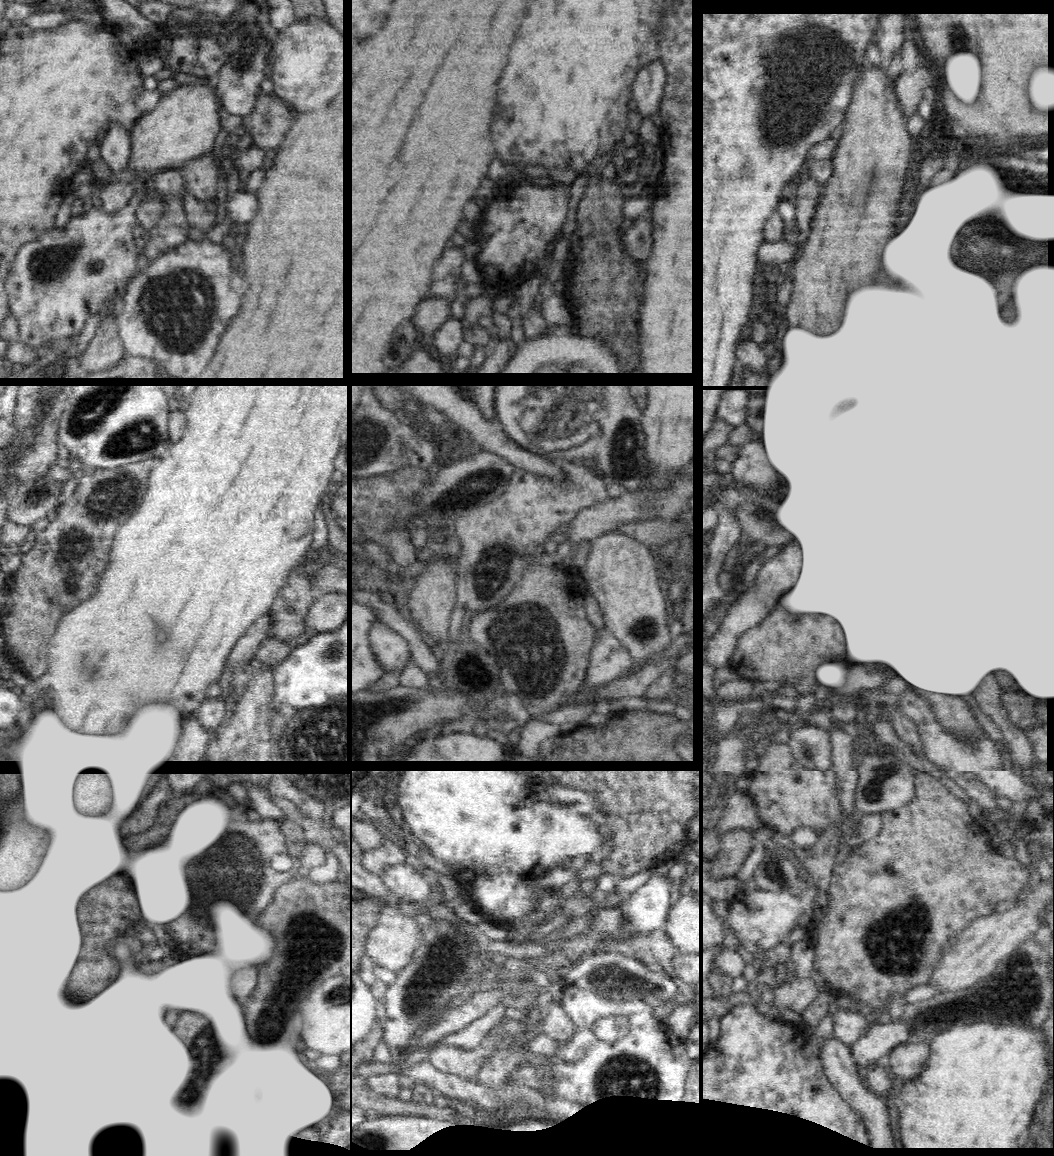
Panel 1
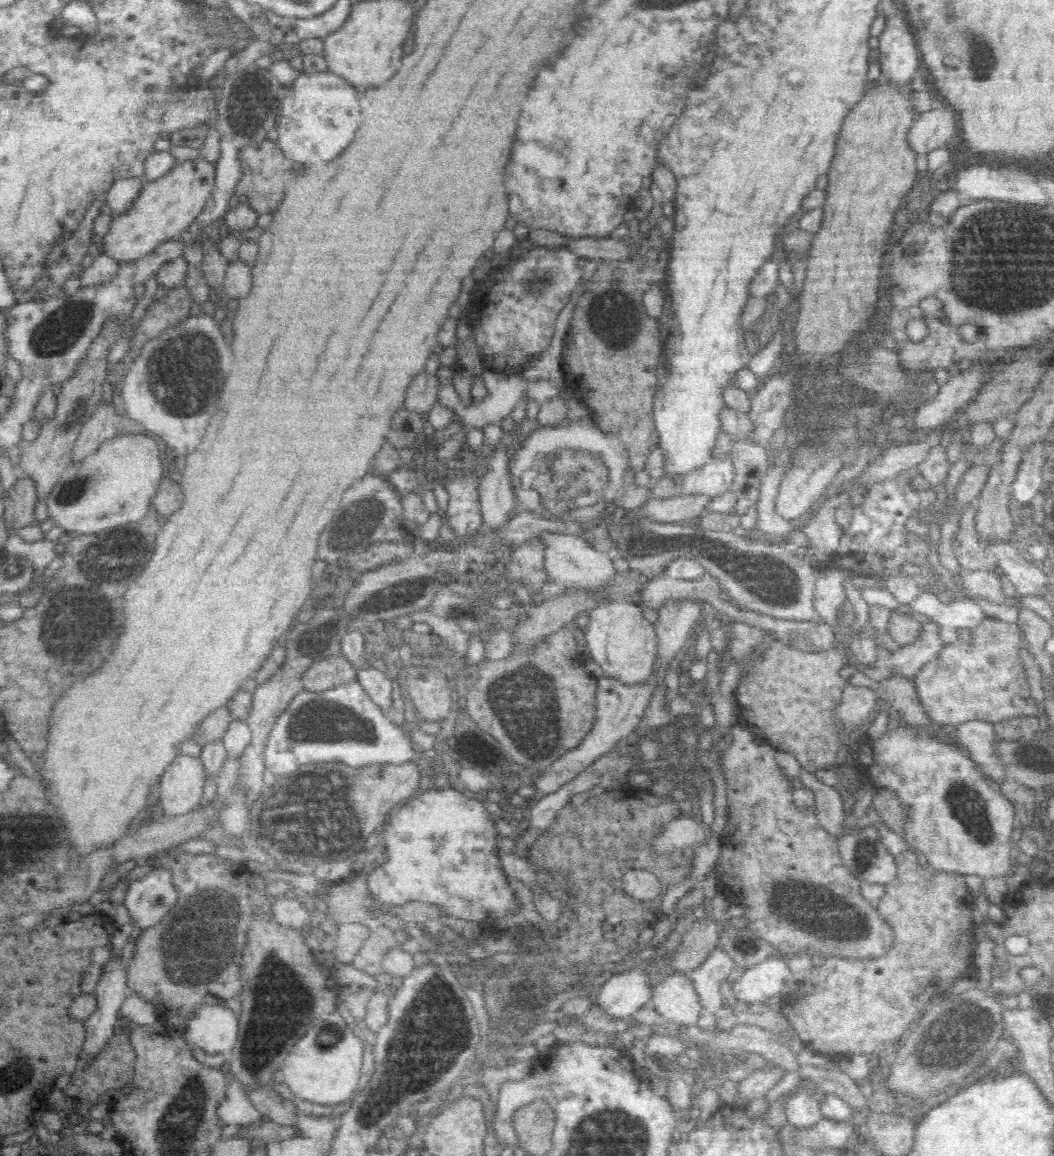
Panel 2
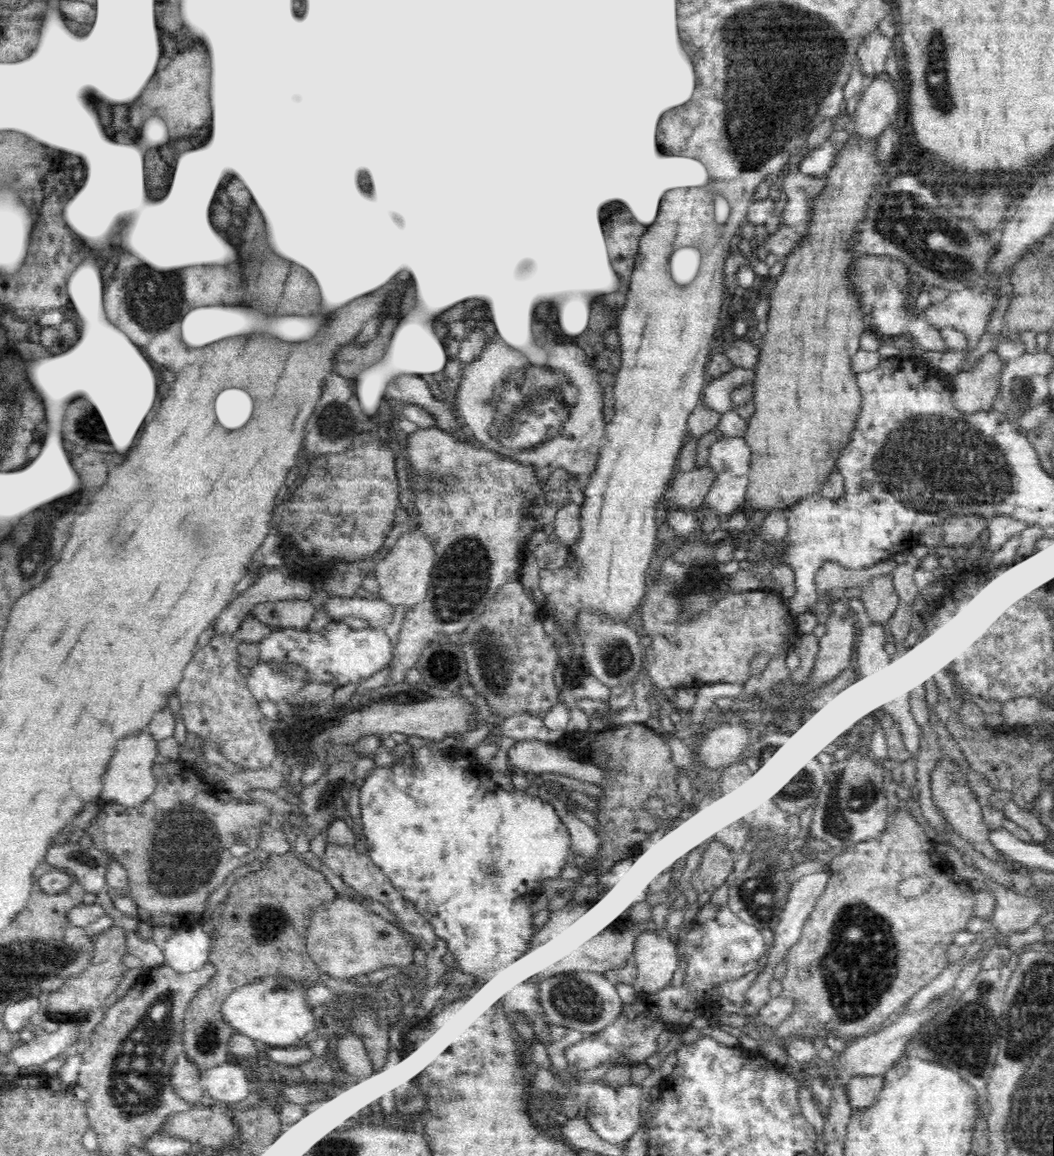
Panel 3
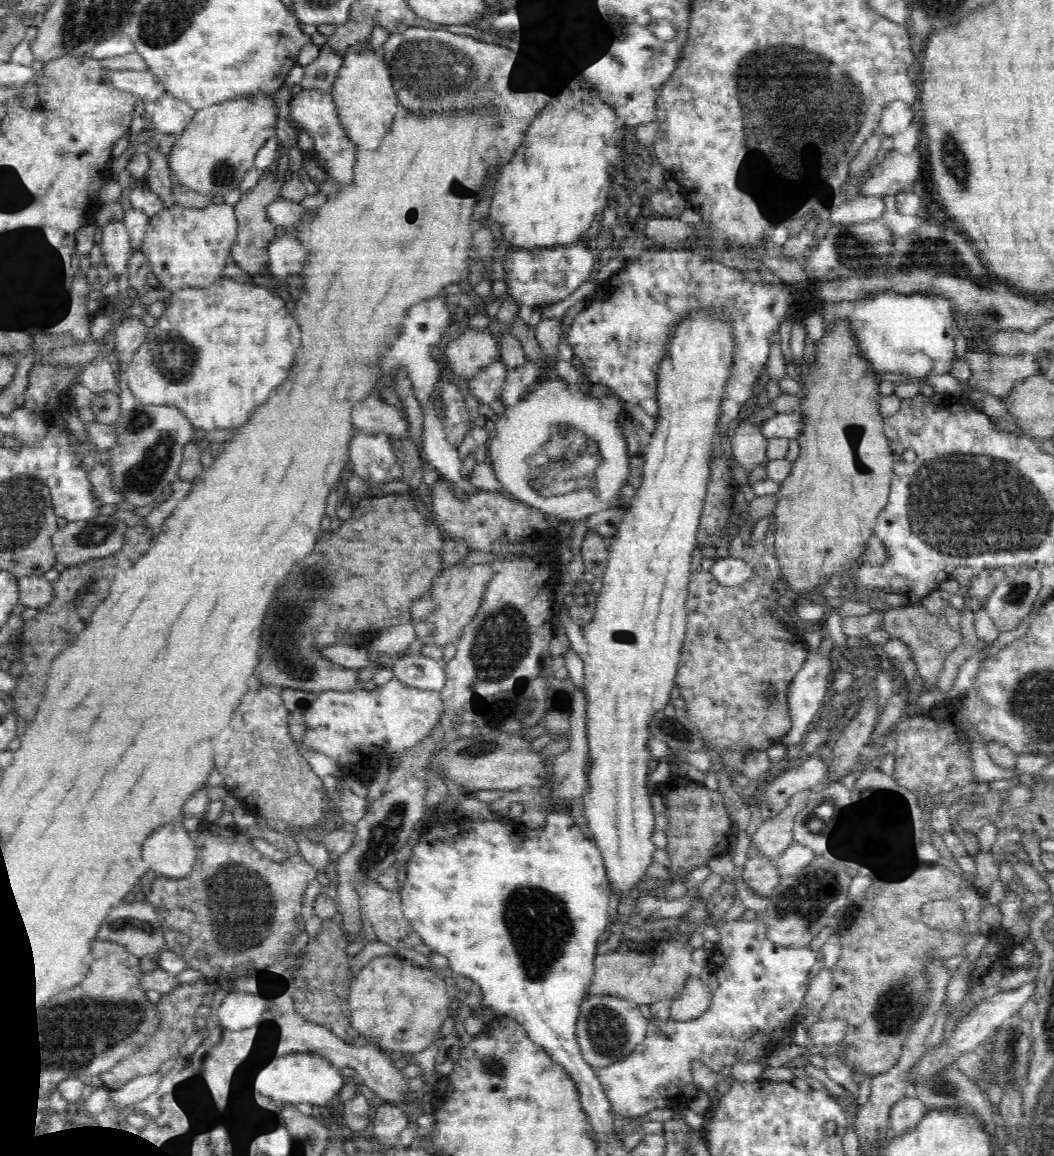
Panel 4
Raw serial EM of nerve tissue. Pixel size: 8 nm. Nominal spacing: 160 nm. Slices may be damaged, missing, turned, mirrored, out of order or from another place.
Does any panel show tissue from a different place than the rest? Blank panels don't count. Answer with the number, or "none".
none

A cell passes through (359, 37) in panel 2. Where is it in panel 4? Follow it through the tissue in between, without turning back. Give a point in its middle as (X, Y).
(364, 91)

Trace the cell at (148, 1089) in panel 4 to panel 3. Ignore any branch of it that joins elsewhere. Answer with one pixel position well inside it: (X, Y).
(50, 1045)

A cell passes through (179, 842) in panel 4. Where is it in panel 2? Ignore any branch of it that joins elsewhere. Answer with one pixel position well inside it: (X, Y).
(181, 790)

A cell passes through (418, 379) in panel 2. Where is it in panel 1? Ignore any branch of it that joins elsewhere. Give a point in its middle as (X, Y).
(434, 312)

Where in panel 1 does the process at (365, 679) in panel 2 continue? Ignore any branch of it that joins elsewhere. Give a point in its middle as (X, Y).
(392, 651)

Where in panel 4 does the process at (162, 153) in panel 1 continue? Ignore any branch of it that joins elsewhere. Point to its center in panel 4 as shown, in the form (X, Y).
(222, 143)

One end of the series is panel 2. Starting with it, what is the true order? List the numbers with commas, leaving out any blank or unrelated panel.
2, 1, 3, 4

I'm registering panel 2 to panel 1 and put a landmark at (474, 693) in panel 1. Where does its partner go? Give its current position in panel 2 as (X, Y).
(474, 758)

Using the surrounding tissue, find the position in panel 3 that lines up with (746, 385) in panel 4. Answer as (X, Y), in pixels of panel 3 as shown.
(719, 334)

